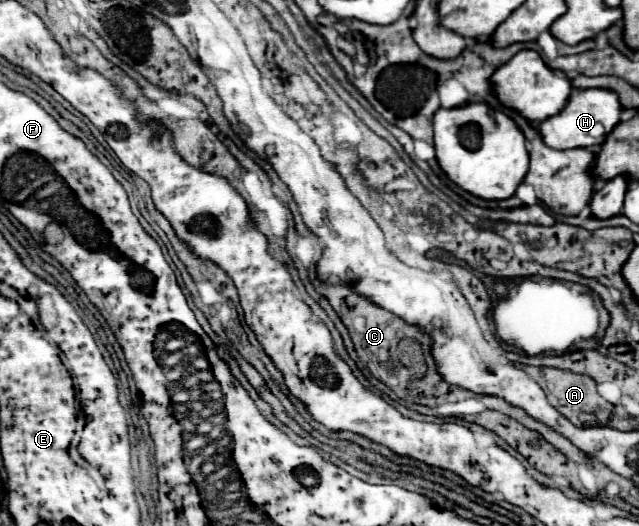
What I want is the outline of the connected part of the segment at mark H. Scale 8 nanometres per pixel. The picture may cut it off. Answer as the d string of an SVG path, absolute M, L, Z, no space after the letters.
M574 89L568 97L566 107L558 115L542 121L538 125L538 133L542 135L544 143L552 149L574 149L574 147L600 145L612 131L612 127L618 123L620 111L622 111L622 105L618 103L618 95L614 91Z

